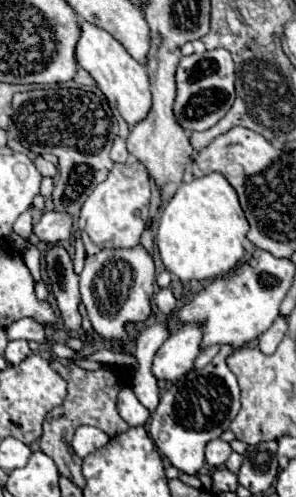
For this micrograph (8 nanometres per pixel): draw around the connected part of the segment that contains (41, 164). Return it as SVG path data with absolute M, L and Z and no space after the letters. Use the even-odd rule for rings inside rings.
M37 156L33 162L35 162L35 168L37 168L43 176L55 176L55 174L57 174L57 168L55 168L51 162L47 162L43 156Z

